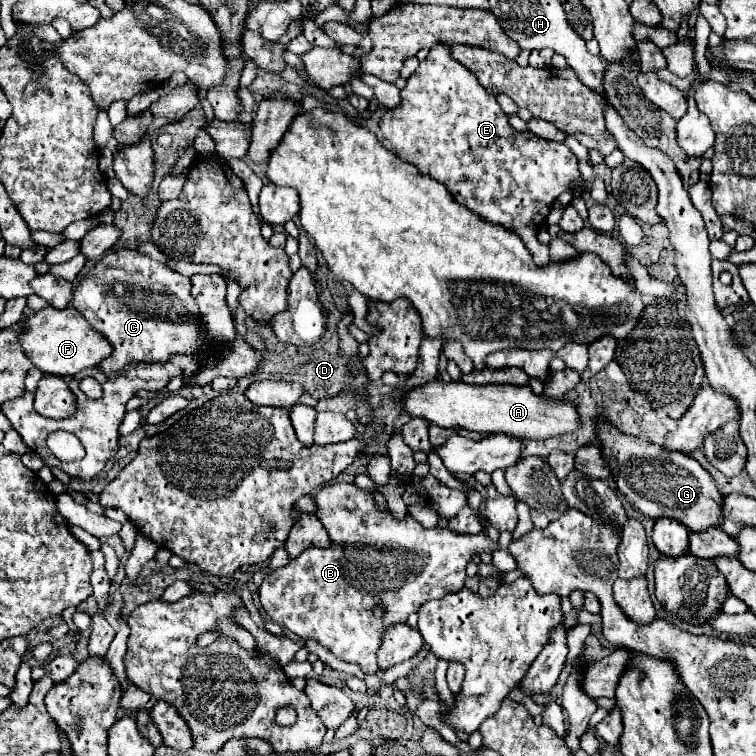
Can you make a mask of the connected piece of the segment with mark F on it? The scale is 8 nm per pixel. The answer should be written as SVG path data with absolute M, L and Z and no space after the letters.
M45 307L37 311L33 317L27 317L27 331L19 337L23 343L23 351L33 361L35 367L45 371L47 375L75 375L87 367L97 367L103 359L113 353L111 343L93 327L89 327L87 319L75 309L53 309Z

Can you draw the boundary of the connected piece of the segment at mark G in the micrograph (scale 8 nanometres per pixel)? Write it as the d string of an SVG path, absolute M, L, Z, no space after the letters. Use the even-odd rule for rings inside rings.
M599 419L597 425L597 441L601 443L603 459L617 483L617 493L621 493L641 515L651 519L679 519L689 531L705 531L719 525L723 495L717 491L715 481L699 461L687 453L655 445L645 437L627 435L605 419ZM615 469L619 469L617 477Z

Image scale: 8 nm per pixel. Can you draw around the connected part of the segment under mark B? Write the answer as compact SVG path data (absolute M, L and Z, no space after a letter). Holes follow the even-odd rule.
M329 483L313 495L313 501L317 505L315 517L327 529L331 545L327 549L305 549L289 565L271 571L259 587L261 607L271 617L271 621L287 627L305 641L315 639L343 661L359 663L363 673L379 671L375 653L387 625L405 623L407 617L413 611L419 611L423 603L461 591L465 585L467 563L471 563L475 555L495 553L499 549L499 545L485 533L465 535L447 527L427 529L409 513L405 519L397 519L389 509L379 507L369 491L363 491L353 483ZM375 607L383 607L381 617L373 615Z

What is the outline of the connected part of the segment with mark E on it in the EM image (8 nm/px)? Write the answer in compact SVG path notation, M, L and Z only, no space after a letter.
M443 43L431 47L429 55L419 63L417 71L401 89L401 103L383 115L379 125L385 139L395 147L395 153L403 161L413 163L421 173L443 183L459 205L477 213L487 223L517 233L529 249L535 265L549 265L549 247L537 241L537 229L549 215L553 201L565 191L571 193L569 185L579 175L577 157L561 143L539 139L533 133L515 131L495 97L479 87L475 75L471 75L467 67L451 59L449 47L443 47Z

